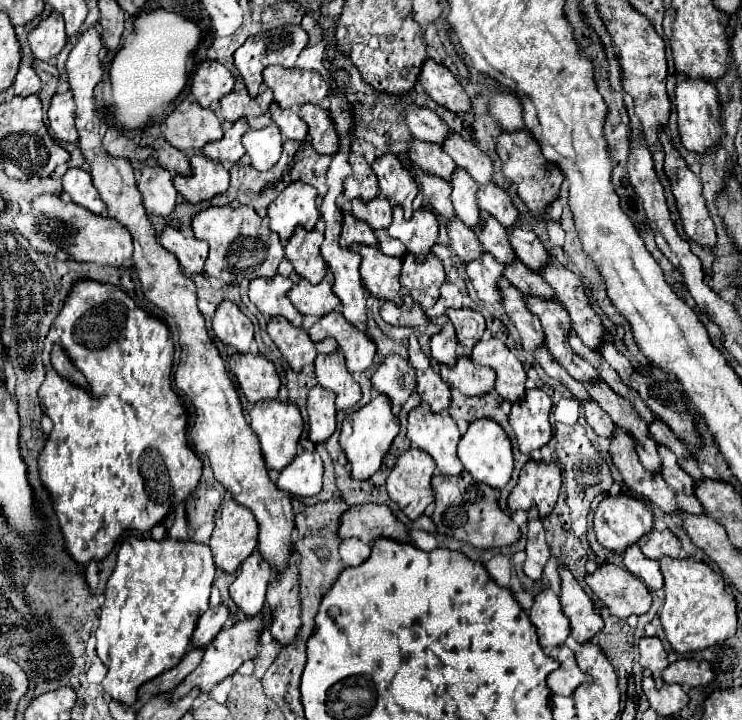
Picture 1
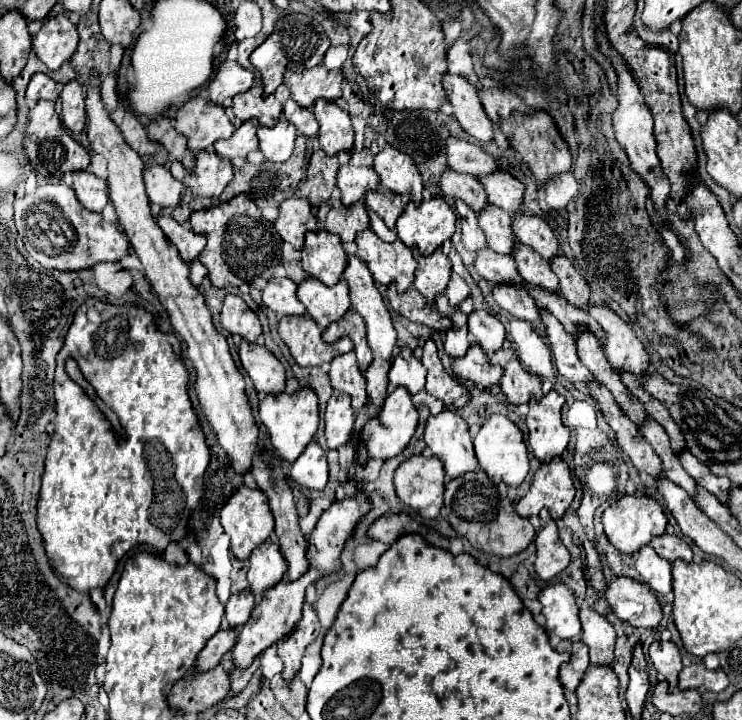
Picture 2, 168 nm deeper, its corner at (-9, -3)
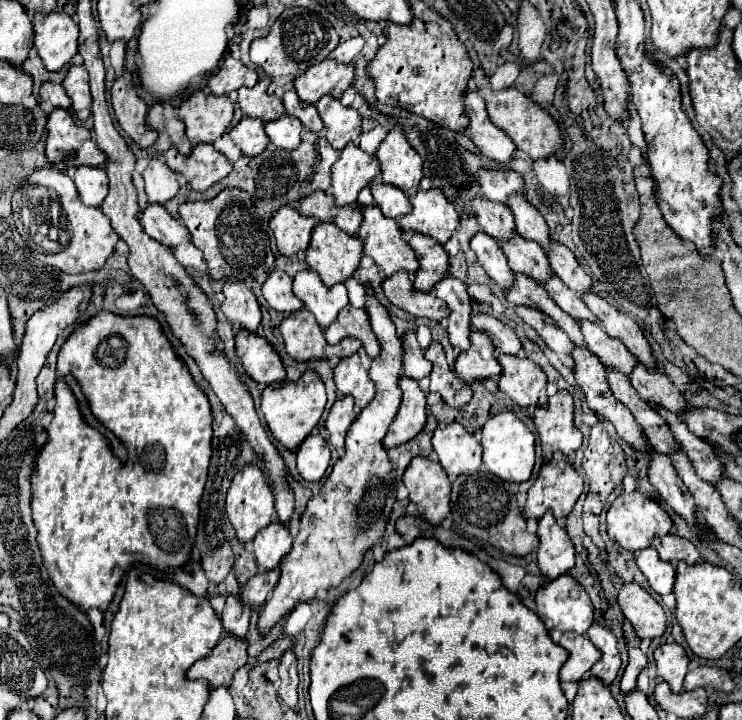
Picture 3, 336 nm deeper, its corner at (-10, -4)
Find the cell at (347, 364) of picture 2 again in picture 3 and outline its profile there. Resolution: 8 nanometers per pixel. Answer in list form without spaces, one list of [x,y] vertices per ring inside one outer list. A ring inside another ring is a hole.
[[[359,354],[343,358],[333,370],[335,386],[341,396],[351,394],[355,398],[357,410],[365,408],[375,396],[375,384],[371,382],[365,366],[359,360]]]

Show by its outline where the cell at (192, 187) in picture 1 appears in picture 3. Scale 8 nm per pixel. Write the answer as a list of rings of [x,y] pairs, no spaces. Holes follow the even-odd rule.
[[[197,144],[191,156],[183,156],[171,146],[165,154],[165,162],[173,172],[179,172],[187,178],[193,190],[207,190],[215,182],[223,180],[231,172],[231,162],[217,152],[211,144]]]

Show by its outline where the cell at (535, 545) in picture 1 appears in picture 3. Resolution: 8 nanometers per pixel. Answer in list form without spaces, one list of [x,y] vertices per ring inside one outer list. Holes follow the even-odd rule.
[[[545,512],[539,520],[539,550],[537,550],[537,564],[541,574],[549,580],[567,574],[575,566],[575,546],[569,540],[567,532],[557,524],[553,512]]]

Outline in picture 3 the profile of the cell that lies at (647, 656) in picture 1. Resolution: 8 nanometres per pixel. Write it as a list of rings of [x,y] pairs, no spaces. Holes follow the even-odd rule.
[[[677,642],[661,644],[653,652],[655,664],[657,664],[657,674],[671,686],[673,692],[683,692],[683,678],[687,674],[687,664],[689,656],[683,646]]]

